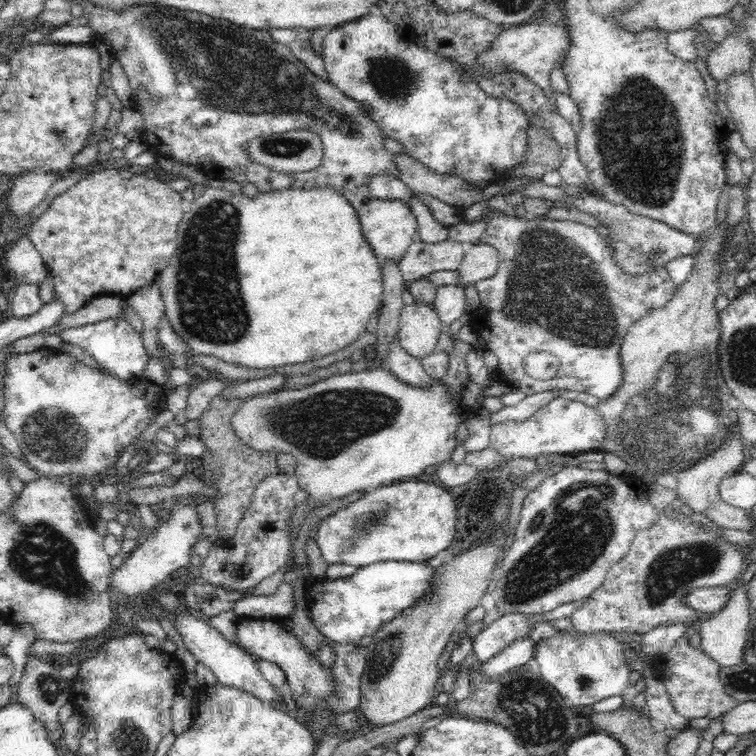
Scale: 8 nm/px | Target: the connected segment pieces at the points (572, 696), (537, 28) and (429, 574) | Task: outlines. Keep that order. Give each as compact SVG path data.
M573 628L545 638L535 643L534 662L539 666L541 677L557 690L557 693L576 706L591 706L610 696L620 696L620 692L629 686L630 664L624 646L611 633L581 633Z
M546 20L546 22L528 21L501 30L488 50L478 54L477 66L485 72L521 72L536 86L539 86L546 96L552 94L550 72L559 65L570 48L570 38L562 26L562 20Z
M375 562L353 572L341 579L307 579L305 591L308 603L308 614L316 630L327 640L340 644L359 644L363 636L373 636L379 626L390 622L401 610L410 608L420 597L427 595L433 585L435 568L428 562Z

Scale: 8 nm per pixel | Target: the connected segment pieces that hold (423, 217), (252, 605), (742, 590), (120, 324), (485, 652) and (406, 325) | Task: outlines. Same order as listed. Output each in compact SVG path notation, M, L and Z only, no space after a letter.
M414 194L408 203L417 220L418 240L426 244L438 244L448 240L448 226L442 226L431 215L429 208L419 200L418 194Z
M282 580L273 595L248 593L231 606L231 611L241 618L280 619L289 623L295 609L292 596L292 583Z
M747 584L732 587L731 597L727 605L719 611L709 613L695 623L694 632L700 636L701 649L715 660L720 667L732 667L743 661L744 647L748 638L748 627L750 626L749 600L747 597Z
M120 316L96 322L96 324L65 328L58 334L63 341L70 342L86 350L96 360L100 368L118 377L118 380L142 377L145 366L150 360L144 350L144 345L142 345L141 334L136 332L132 325Z
M501 614L500 617L485 627L473 638L473 651L478 662L486 662L496 656L503 648L517 638L530 636L532 624L528 618L533 614Z
M414 302L404 305L401 313L397 332L401 349L419 359L437 350L439 334L444 326L434 304Z

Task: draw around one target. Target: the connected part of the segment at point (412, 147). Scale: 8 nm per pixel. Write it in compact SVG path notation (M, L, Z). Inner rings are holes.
M376 6L368 14L332 29L323 38L323 61L329 81L346 96L358 102L368 102L371 119L384 136L397 140L405 152L430 170L462 177L471 186L485 190L498 180L508 179L507 172L525 159L527 130L526 113L515 102L488 96L480 85L467 76L453 58L442 57L416 45L417 40L402 36Z

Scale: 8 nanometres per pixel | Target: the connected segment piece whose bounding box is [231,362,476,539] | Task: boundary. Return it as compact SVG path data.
M372 362L362 371L350 370L348 374L332 376L304 389L280 391L278 388L267 394L244 399L243 406L231 419L236 437L259 452L292 454L297 459L299 488L305 490L313 502L321 502L317 505L296 504L292 520L288 524L290 539L296 538L298 529L312 510L326 506L336 498L344 498L352 492L388 486L396 480L422 476L424 469L429 466L450 460L457 444L456 431L459 424L476 414L476 410L463 406L462 396L452 395L441 380L432 379L430 384L428 387L406 385L384 366Z

